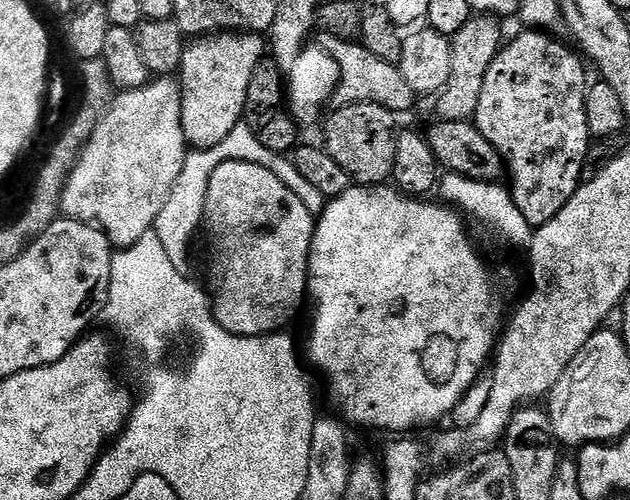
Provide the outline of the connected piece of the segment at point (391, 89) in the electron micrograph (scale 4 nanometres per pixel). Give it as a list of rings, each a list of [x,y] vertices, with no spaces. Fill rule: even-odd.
[[[332,36],[326,37],[325,40],[323,48],[337,61],[341,73],[341,83],[337,85],[337,91],[333,93],[331,99],[334,107],[340,108],[354,106],[357,102],[370,102],[379,104],[398,116],[404,115],[404,110],[412,108],[415,95],[411,84],[407,84],[407,80],[403,80],[400,65],[393,65],[381,60],[364,44],[358,44],[353,40]]]

